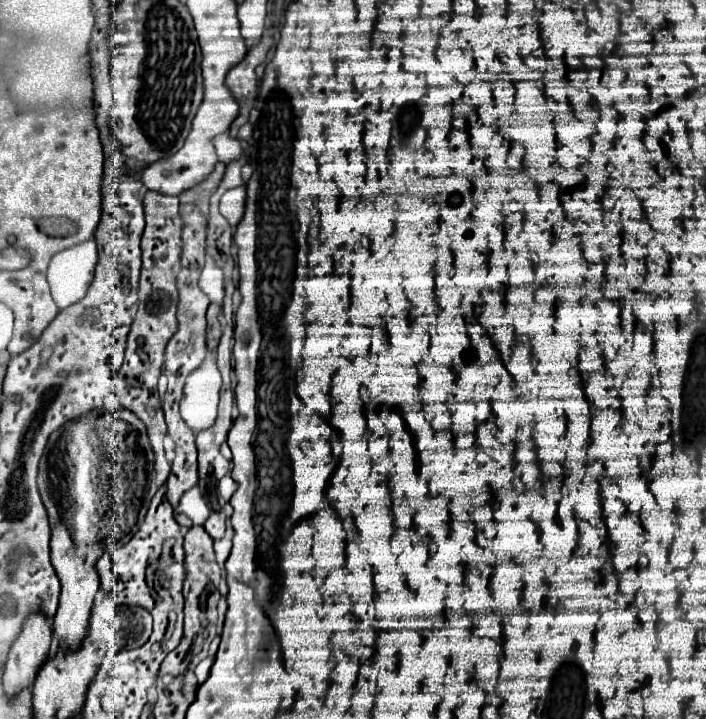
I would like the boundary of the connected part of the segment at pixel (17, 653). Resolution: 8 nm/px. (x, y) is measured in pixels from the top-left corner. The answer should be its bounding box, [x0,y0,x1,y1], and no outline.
[4,614,52,700]

